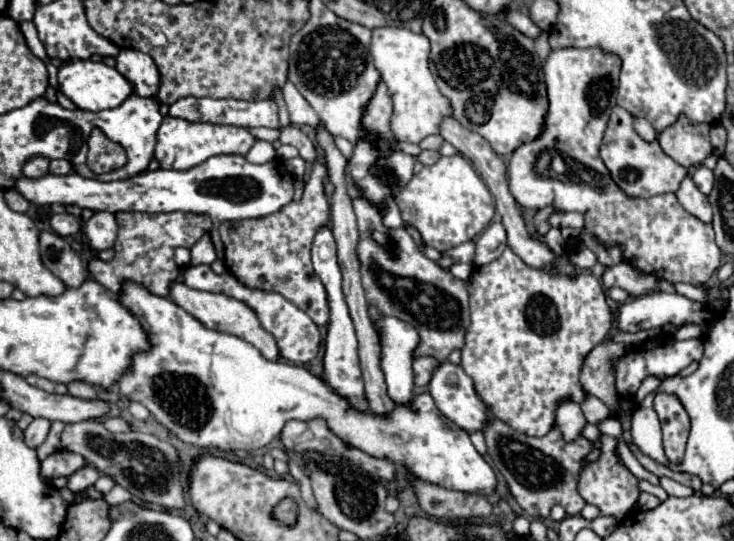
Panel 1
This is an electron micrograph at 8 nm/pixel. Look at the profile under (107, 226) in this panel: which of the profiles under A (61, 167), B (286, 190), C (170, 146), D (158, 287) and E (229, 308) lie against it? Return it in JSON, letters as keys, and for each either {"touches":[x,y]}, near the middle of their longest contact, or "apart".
{"A":"apart","B":{"touches":[105,211]},"C":"apart","D":{"touches":[116,231]},"E":"apart"}

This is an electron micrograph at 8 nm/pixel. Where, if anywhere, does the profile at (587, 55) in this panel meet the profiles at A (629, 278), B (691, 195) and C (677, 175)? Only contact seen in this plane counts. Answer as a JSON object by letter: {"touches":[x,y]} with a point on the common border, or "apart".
{"A":{"touches":[647,274]},"B":{"touches":[689,212]},"C":{"touches":[611,176]}}

